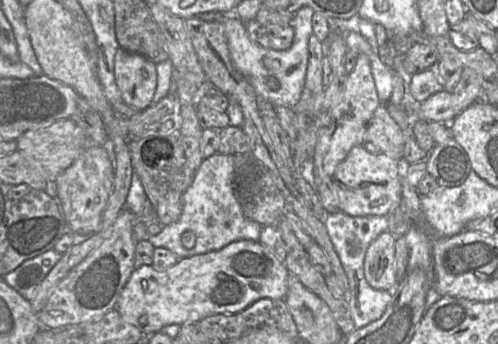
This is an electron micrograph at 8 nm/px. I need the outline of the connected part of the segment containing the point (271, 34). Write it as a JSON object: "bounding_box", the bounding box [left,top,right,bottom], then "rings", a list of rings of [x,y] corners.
{"bounding_box":[245,18,295,51],"rings":[[[254,18],[245,22],[245,26],[249,37],[264,48],[283,51],[293,44],[295,29],[292,25],[265,26]]]}

